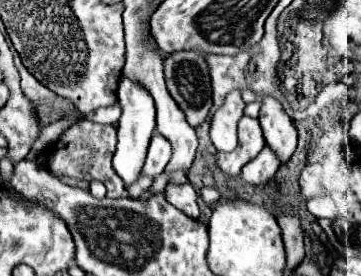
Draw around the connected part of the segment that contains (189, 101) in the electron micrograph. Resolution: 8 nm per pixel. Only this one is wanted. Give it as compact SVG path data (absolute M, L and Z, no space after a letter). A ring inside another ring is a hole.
M172 52L164 58L164 78L166 88L170 96L176 100L176 104L186 114L186 120L192 126L198 126L206 120L208 110L212 106L212 86L210 86L210 74L208 64L202 52Z

